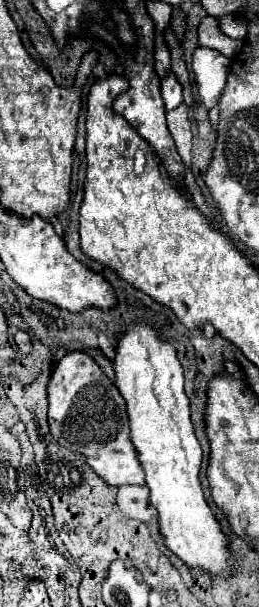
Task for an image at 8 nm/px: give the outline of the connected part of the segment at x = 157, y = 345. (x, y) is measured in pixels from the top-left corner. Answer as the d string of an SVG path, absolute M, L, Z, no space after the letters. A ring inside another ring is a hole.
M129 325L115 347L115 377L117 389L127 401L127 415L131 425L131 441L137 451L137 459L145 471L145 481L151 491L151 505L159 511L159 535L165 547L177 555L187 567L207 571L211 577L229 579L235 575L235 557L229 549L229 537L223 533L219 521L215 519L211 507L207 505L199 481L203 451L193 433L193 423L189 419L189 399L183 391L183 367L171 343L159 339L159 335L149 325Z

